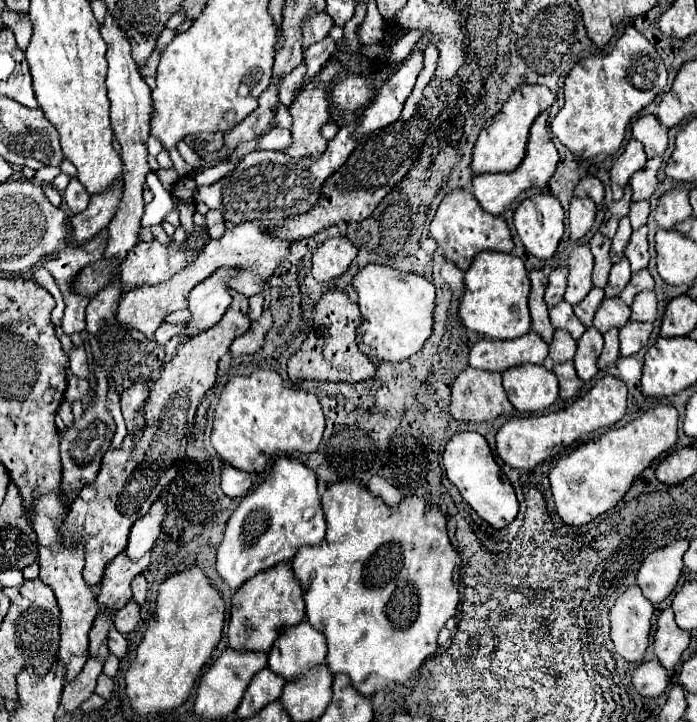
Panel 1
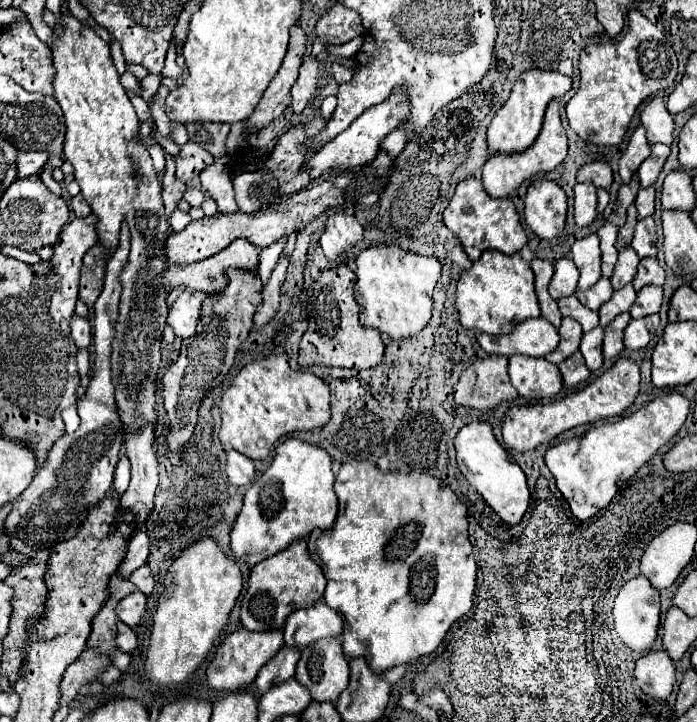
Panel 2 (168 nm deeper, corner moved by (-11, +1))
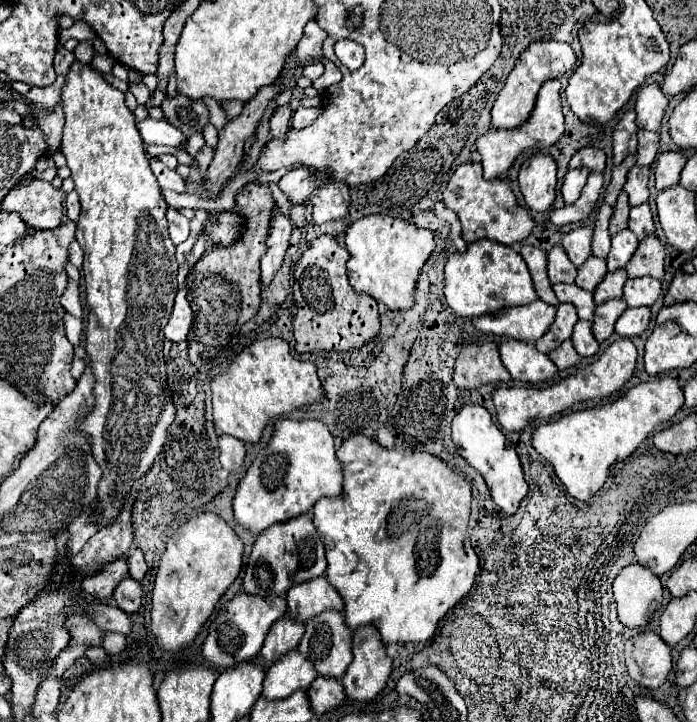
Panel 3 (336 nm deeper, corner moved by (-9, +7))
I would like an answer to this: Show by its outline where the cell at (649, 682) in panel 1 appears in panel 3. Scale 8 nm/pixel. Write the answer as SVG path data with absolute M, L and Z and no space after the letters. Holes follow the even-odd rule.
M653 631L639 633L625 643L625 665L639 685L657 689L671 671L671 647Z

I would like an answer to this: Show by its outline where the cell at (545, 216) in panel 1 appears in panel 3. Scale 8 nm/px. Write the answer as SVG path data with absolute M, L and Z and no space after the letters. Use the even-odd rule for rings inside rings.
M535 153L527 159L519 171L519 187L525 205L533 211L547 211L555 201L557 165L551 155Z

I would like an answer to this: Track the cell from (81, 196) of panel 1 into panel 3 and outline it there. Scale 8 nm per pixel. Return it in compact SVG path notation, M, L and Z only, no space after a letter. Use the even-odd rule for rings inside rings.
M71 191L71 193L67 193L67 197L65 197L65 215L67 215L67 219L77 221L77 219L79 219L79 213L81 213L79 195L77 195L75 191Z

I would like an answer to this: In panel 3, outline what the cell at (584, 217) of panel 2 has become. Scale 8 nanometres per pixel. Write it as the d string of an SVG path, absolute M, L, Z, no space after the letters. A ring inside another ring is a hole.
M569 169L567 171L563 179L563 187L561 187L565 205L573 205L581 197L581 189L585 187L587 175L589 175L589 169Z

